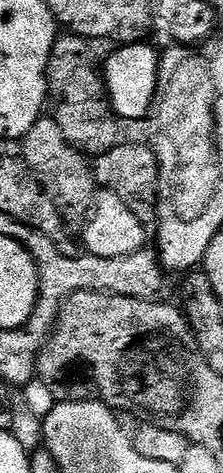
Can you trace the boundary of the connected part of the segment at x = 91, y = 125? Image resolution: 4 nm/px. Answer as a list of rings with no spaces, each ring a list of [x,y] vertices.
[[[58,34],[45,76],[49,78],[47,103],[51,108],[51,118],[57,122],[59,129],[63,129],[63,137],[67,137],[70,145],[86,157],[96,157],[117,146],[119,119],[113,114],[102,68],[93,60],[89,47],[90,44],[80,35]]]

